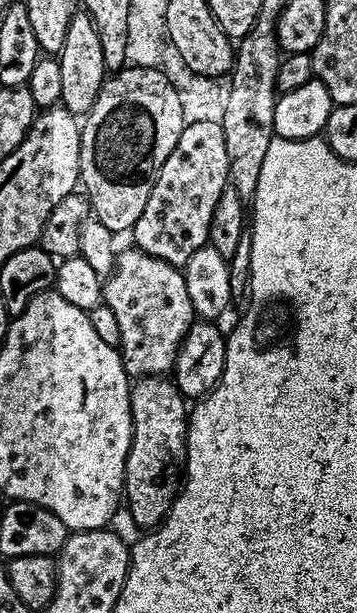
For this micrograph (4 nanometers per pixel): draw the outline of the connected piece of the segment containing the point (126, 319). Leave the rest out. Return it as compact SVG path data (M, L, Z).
M128 247L120 250L113 270L102 284L102 300L111 307L111 311L118 320L121 354L124 371L131 379L147 376L162 376L168 374L178 355L178 349L186 337L187 331L193 324L196 313L187 292L184 272L167 263L165 260L155 259L141 249Z

